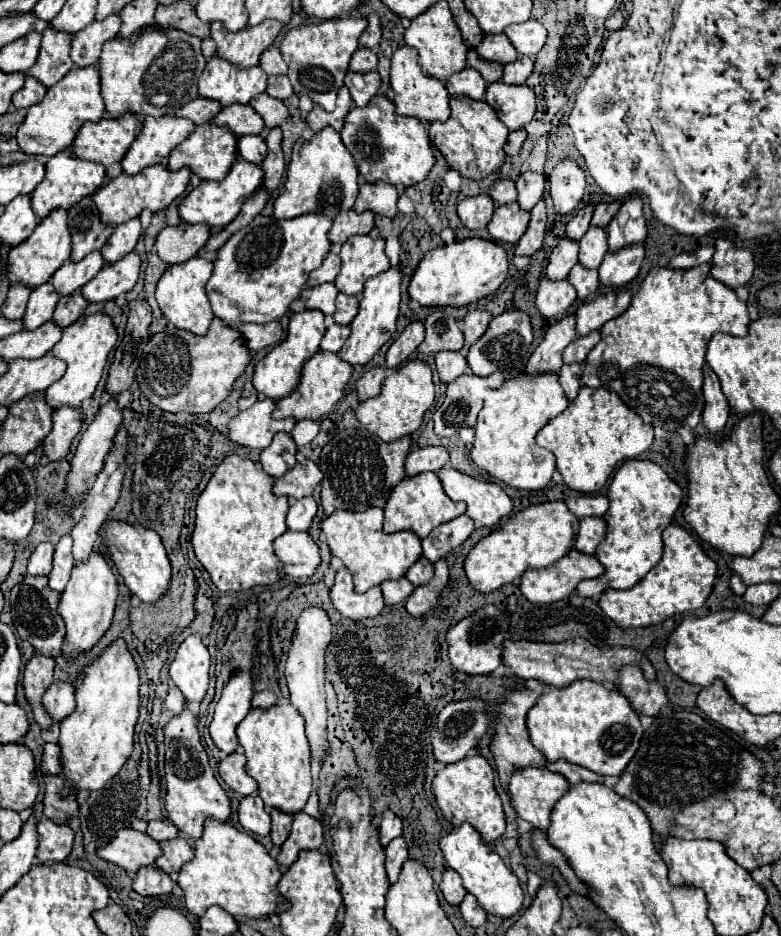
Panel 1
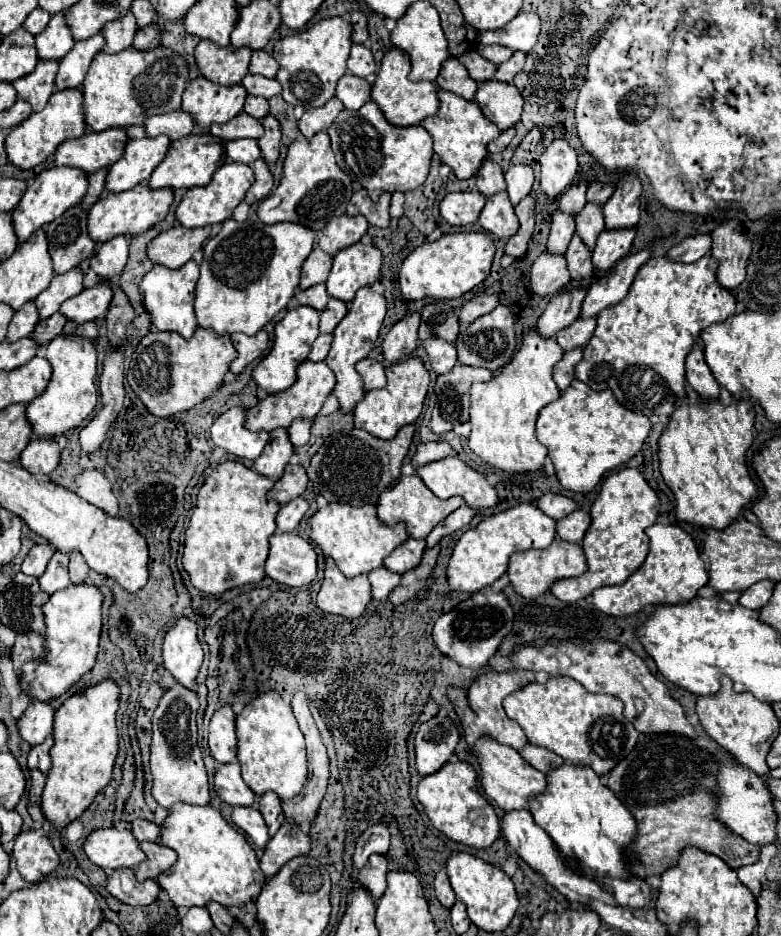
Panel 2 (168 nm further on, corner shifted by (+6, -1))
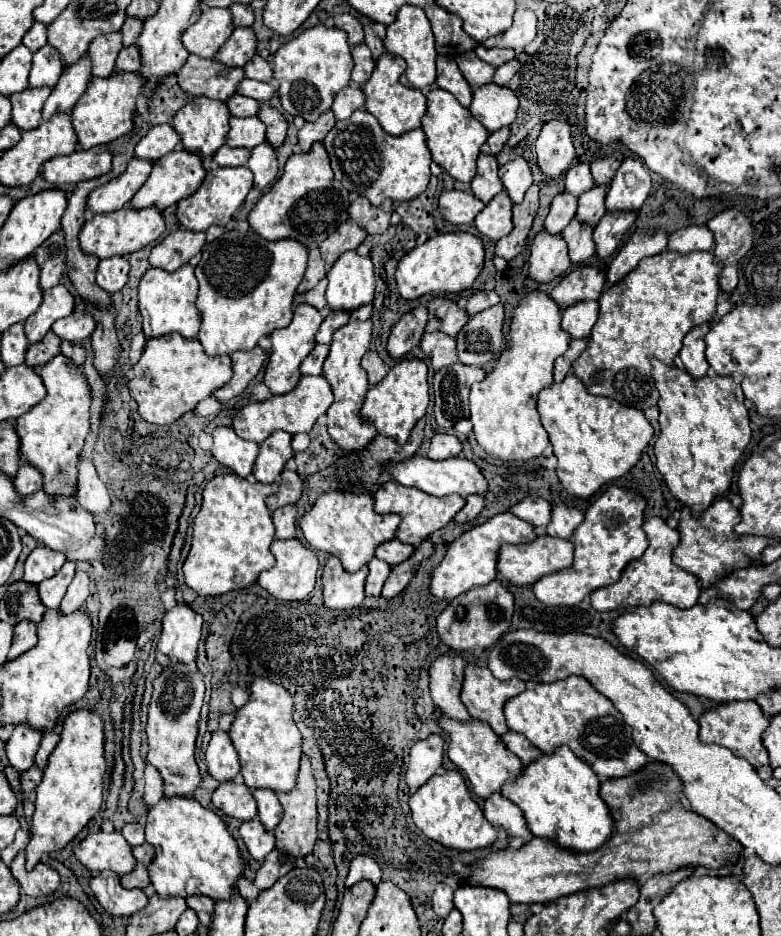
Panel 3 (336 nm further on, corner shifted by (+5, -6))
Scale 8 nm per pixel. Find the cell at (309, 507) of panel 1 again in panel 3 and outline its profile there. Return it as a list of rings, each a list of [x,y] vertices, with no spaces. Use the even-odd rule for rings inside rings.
[[[282,506],[272,512],[272,520],[276,526],[276,538],[292,538],[296,534],[296,506]]]

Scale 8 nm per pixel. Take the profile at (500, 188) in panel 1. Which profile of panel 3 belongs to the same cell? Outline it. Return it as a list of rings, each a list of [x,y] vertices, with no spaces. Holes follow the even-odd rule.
[[[480,154],[478,158],[478,172],[472,180],[472,194],[480,198],[484,204],[488,204],[496,194],[504,190],[502,180],[498,178],[498,162],[494,156]]]

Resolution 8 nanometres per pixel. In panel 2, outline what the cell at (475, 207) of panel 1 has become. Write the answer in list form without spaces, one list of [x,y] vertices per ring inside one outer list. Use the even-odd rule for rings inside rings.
[[[473,191],[473,193],[447,193],[439,203],[439,213],[451,225],[469,225],[469,223],[477,221],[485,201],[487,199],[477,191]]]

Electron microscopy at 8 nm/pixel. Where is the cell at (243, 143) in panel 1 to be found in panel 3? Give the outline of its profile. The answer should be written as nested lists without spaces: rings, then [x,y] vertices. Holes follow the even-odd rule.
[[[222,146],[216,154],[214,160],[218,166],[244,166],[250,158],[250,150],[248,148],[230,148],[230,146]]]

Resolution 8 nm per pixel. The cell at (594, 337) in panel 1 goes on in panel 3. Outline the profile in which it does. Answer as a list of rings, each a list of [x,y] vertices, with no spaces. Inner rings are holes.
[[[580,302],[564,310],[562,328],[564,332],[570,334],[572,340],[588,338],[592,326],[596,324],[596,318],[598,318],[598,302]]]

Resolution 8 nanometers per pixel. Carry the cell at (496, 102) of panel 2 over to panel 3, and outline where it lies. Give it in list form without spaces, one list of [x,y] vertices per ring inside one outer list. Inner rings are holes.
[[[486,84],[474,90],[470,112],[488,128],[488,132],[496,132],[504,126],[510,126],[516,120],[516,110],[516,94],[506,86]]]

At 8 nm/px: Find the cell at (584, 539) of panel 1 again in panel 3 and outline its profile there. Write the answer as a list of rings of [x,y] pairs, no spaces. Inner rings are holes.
[[[552,504],[552,520],[548,524],[548,536],[572,538],[574,530],[584,522],[584,514],[578,508],[568,508],[564,504]]]

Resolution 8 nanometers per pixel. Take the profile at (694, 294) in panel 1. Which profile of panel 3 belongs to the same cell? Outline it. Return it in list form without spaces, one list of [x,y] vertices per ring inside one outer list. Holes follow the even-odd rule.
[[[664,250],[662,254],[642,260],[636,272],[628,274],[624,284],[606,288],[598,300],[600,314],[592,328],[588,350],[584,350],[574,364],[574,374],[584,382],[586,390],[638,410],[658,406],[650,360],[656,358],[674,366],[674,358],[682,350],[682,338],[692,328],[716,320],[720,272],[722,264],[712,252],[676,256],[676,252]]]

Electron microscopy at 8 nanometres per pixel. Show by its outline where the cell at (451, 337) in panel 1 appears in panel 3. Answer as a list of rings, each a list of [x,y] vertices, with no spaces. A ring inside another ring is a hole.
[[[434,298],[428,304],[428,324],[426,332],[444,332],[448,336],[458,336],[458,332],[468,322],[468,314],[448,298]]]

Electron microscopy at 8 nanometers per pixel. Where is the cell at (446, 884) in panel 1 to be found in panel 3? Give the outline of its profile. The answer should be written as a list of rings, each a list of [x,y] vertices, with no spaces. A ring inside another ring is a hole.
[[[440,882],[434,890],[434,896],[432,896],[432,910],[440,916],[440,918],[446,918],[448,912],[454,908],[454,902],[452,902],[452,888],[444,882]]]

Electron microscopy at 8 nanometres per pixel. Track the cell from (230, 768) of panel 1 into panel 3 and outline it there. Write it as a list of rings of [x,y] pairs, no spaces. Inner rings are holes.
[[[234,780],[222,782],[214,794],[212,794],[212,804],[222,810],[226,816],[238,818],[240,822],[256,818],[256,800],[252,792],[246,788],[246,784],[238,784]]]

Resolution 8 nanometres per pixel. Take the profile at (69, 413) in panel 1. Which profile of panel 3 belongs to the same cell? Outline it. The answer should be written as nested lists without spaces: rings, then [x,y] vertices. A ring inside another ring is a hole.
[[[26,462],[18,468],[18,474],[16,474],[14,482],[16,482],[16,490],[18,490],[22,496],[28,496],[28,494],[32,494],[32,492],[38,492],[40,486],[42,486],[40,472],[36,470],[36,466],[26,464]]]

